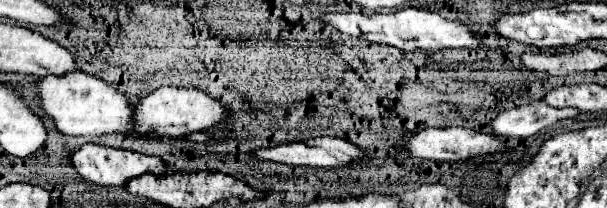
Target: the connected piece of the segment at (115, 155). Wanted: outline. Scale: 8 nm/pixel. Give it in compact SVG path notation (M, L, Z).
M83 144L79 150L75 150L69 156L71 166L89 182L101 184L101 186L123 186L129 178L141 176L141 174L165 174L165 166L159 158L145 156L139 152L123 150L123 148L111 148L111 146L101 146L101 144Z

